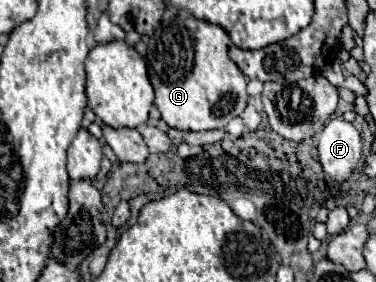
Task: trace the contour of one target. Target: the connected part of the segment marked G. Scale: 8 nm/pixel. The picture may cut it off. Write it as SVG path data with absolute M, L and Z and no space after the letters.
M193 16L181 20L175 18L171 24L163 26L155 36L149 38L147 44L147 74L155 90L155 106L161 112L161 118L167 122L169 128L177 130L223 130L227 122L235 116L241 116L241 112L247 106L247 80L241 74L241 70L235 66L235 62L229 58L229 36L221 26L197 20Z

